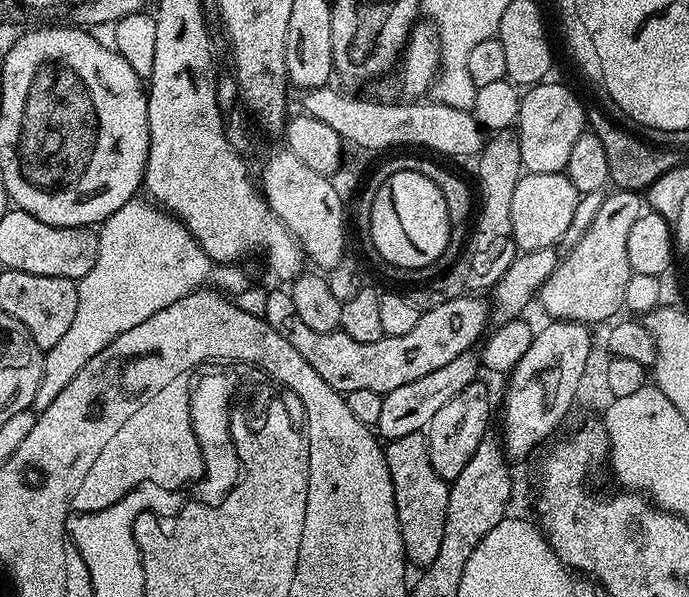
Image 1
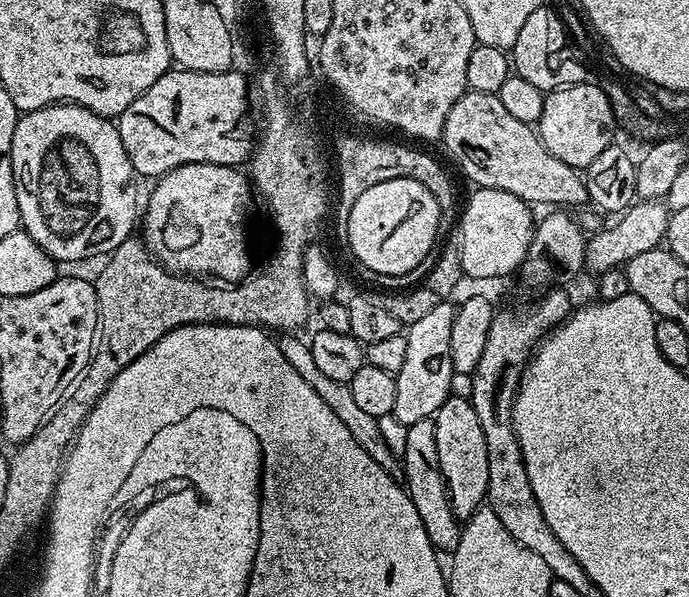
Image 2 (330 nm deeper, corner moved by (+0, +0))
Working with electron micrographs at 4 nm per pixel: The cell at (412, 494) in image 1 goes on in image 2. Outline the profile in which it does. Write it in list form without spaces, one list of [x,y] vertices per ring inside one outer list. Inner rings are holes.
[[[434,419],[409,424],[405,432],[408,433],[404,436],[404,452],[402,451],[402,483],[408,490],[408,500],[414,502],[414,510],[418,510],[418,518],[422,518],[422,526],[426,526],[426,534],[436,547],[437,553],[451,554],[460,541],[462,524],[450,506],[448,487],[442,478],[442,466],[438,466],[438,441],[434,438]]]

